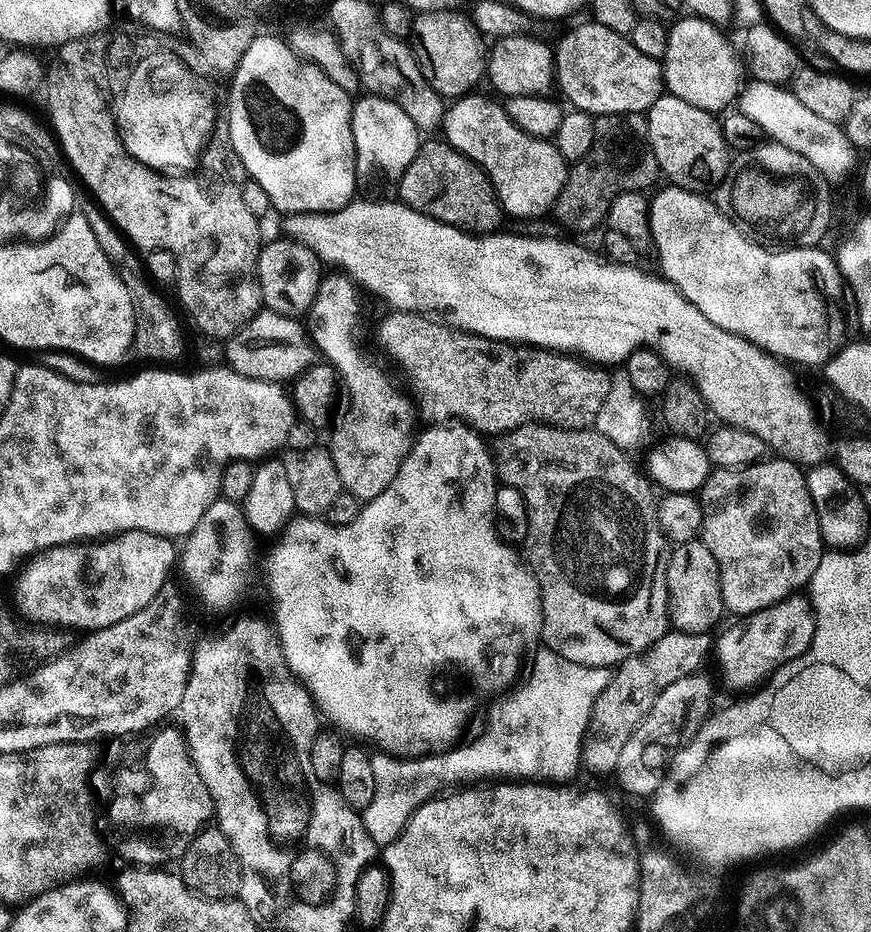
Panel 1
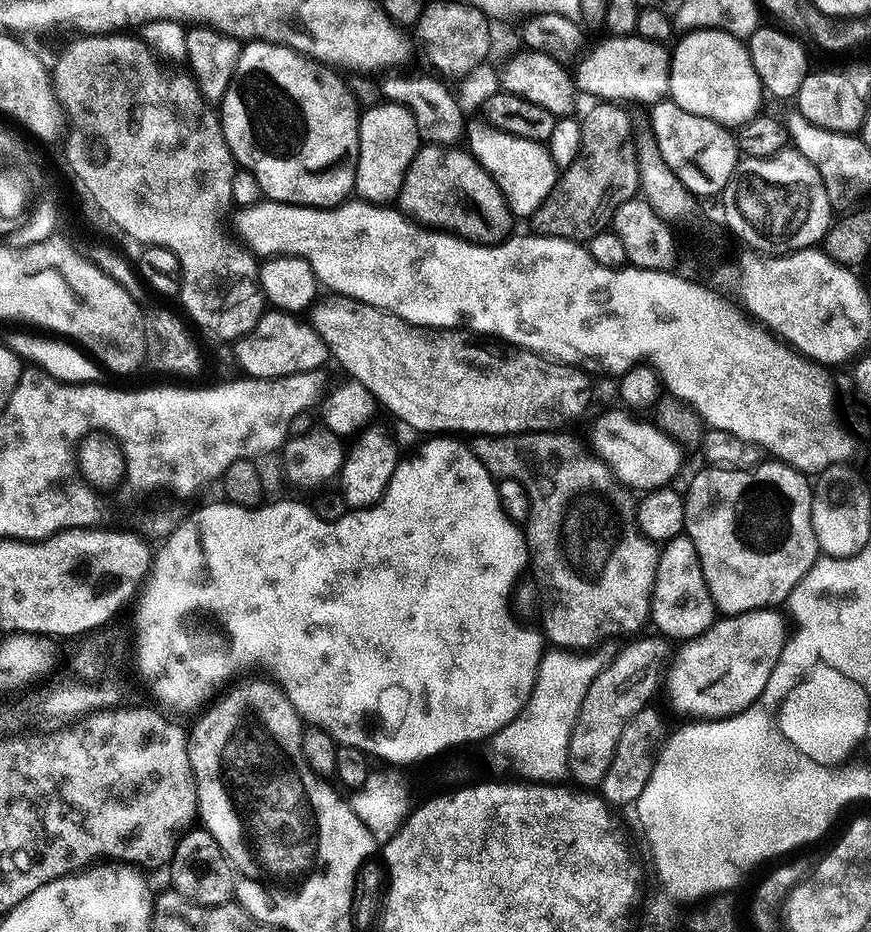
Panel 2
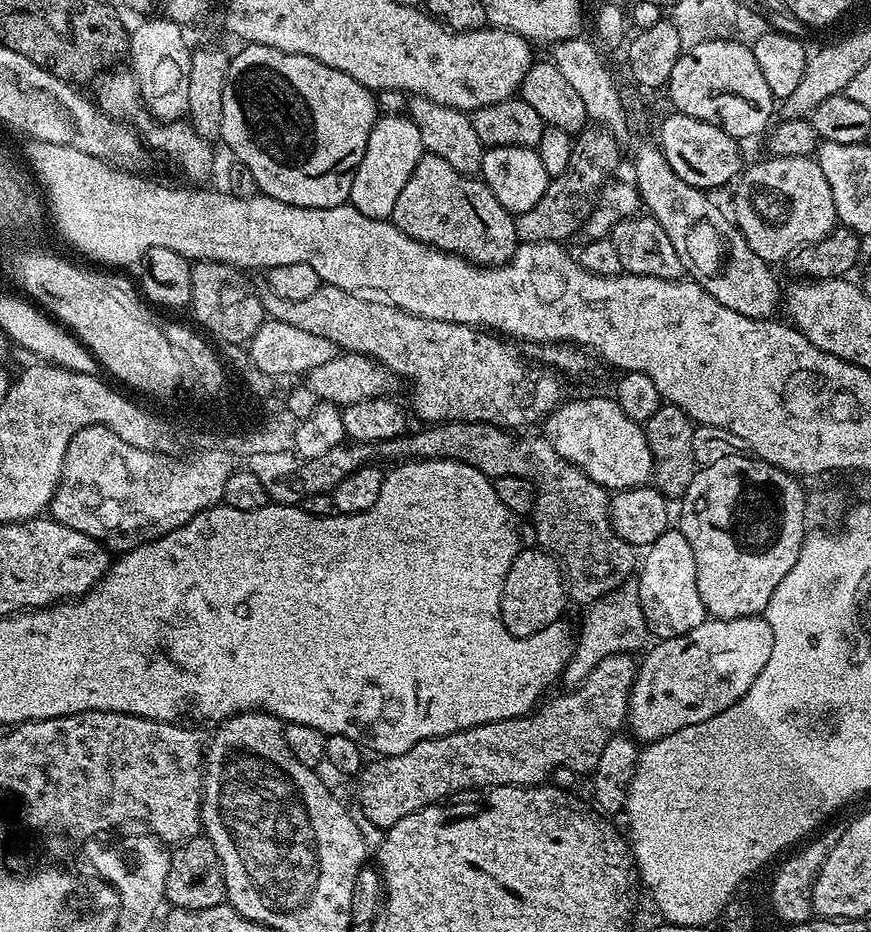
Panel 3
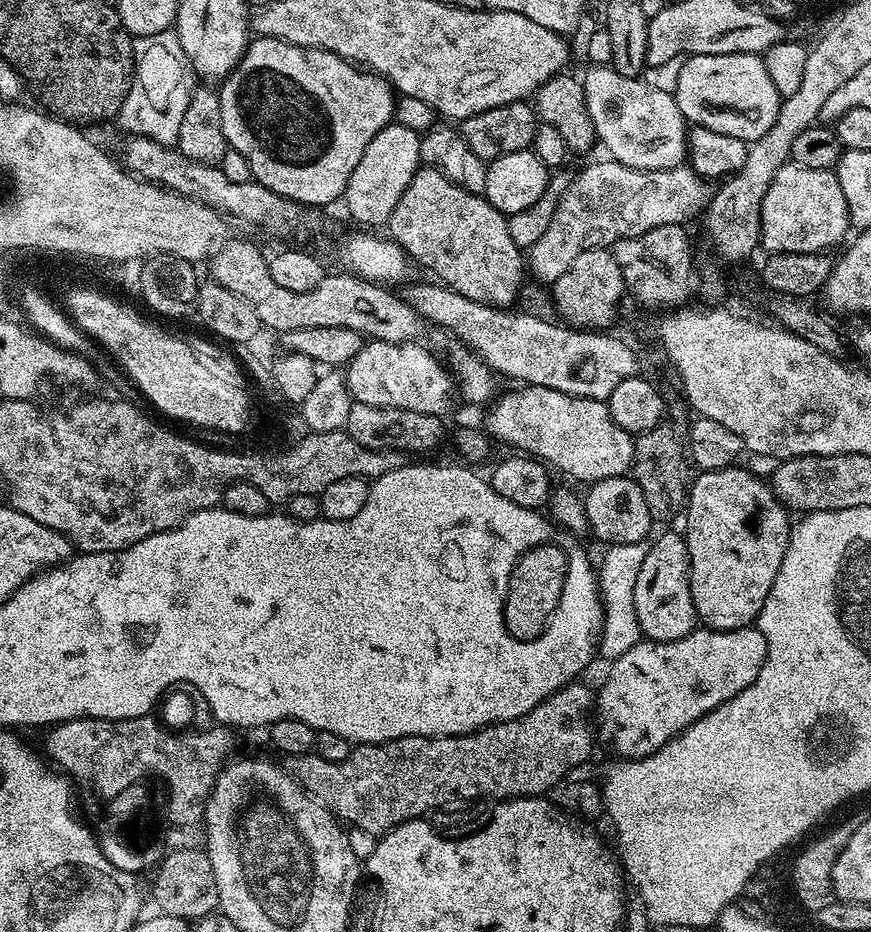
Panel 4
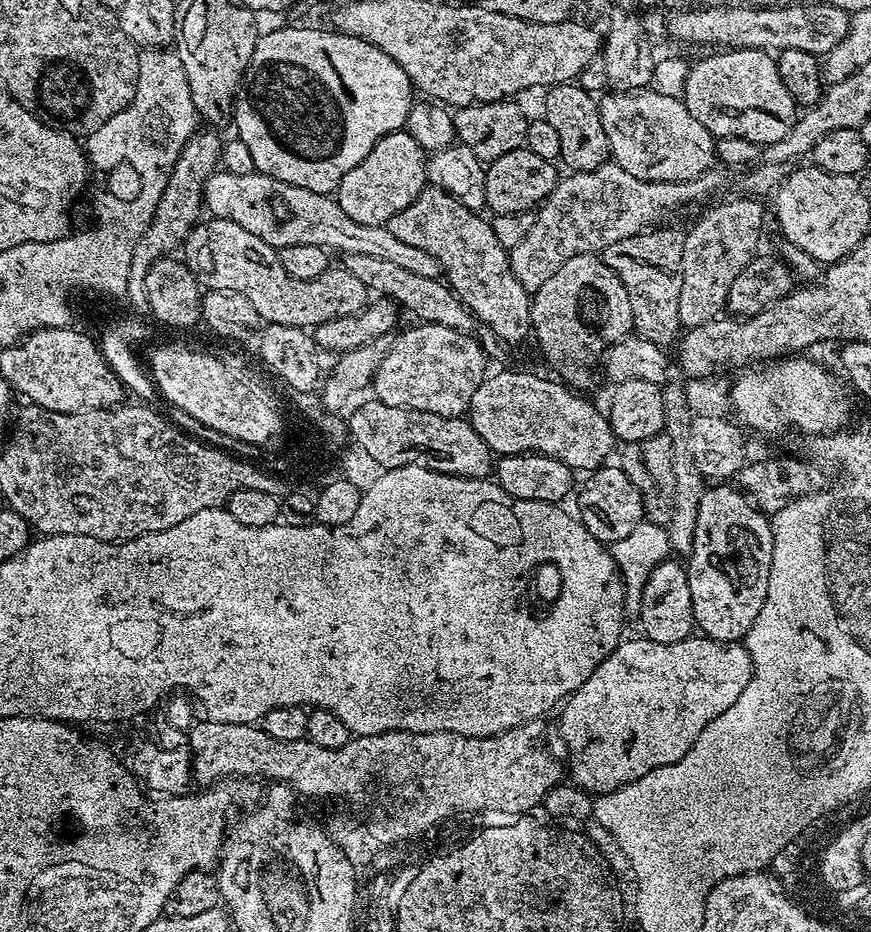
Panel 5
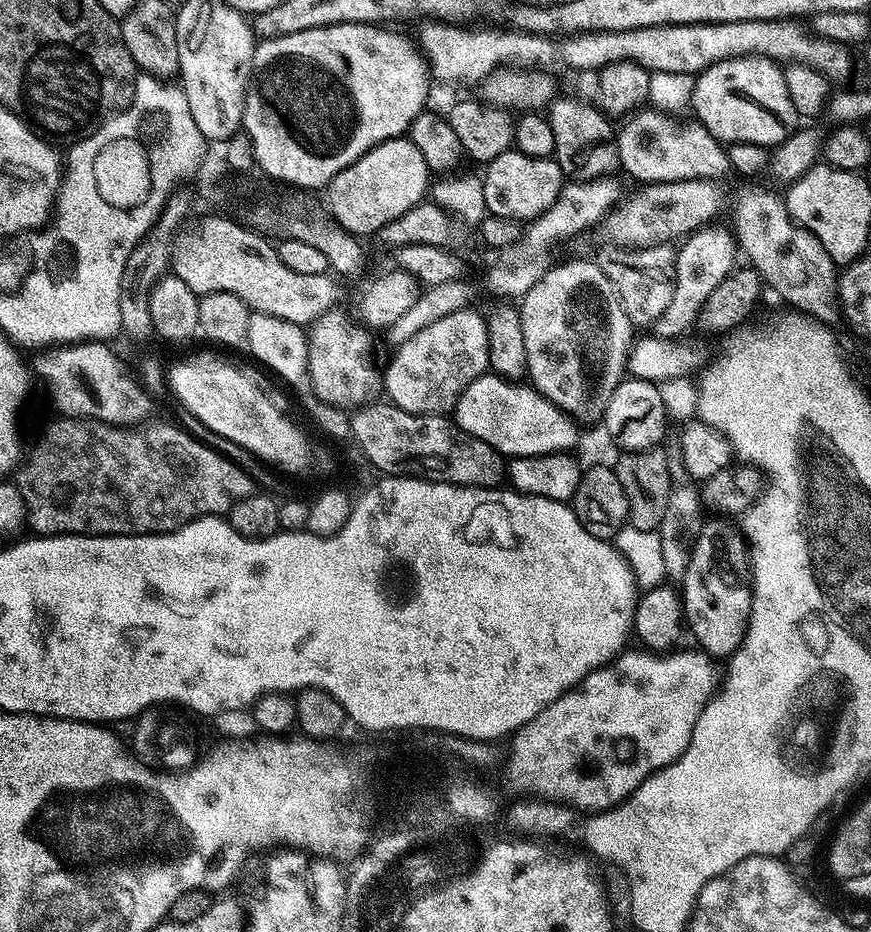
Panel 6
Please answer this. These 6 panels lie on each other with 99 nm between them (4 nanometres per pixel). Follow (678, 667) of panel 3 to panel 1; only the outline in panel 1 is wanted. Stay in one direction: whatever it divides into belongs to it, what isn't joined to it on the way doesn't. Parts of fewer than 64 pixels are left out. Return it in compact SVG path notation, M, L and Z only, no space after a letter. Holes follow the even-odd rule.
M793 594L774 606L737 619L714 640L714 656L720 676L728 688L755 689L763 685L777 668L806 651L816 629L816 615L807 595Z

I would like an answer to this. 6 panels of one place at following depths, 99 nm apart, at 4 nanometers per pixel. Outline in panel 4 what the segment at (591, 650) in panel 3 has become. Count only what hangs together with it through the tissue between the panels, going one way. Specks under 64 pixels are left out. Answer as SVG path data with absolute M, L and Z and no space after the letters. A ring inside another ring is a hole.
M648 540L642 542L626 542L625 544L609 544L603 550L604 557L598 560L598 579L600 581L600 601L604 603L604 625L600 631L600 647L598 649L601 657L605 656L608 662L617 660L630 646L640 643L642 633L638 626L638 614L634 614L634 585L638 583L638 573L642 570L642 562L648 553Z

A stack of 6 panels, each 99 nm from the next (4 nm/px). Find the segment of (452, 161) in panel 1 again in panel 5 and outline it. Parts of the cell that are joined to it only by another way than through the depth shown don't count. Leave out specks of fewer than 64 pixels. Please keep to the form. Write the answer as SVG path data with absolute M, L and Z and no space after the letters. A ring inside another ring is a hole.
M425 186L406 210L398 210L388 220L386 227L398 242L418 246L418 250L426 250L439 262L452 291L472 309L477 321L492 331L494 339L520 344L532 336L532 297L512 273L509 249L494 238L491 223L484 218L442 189Z

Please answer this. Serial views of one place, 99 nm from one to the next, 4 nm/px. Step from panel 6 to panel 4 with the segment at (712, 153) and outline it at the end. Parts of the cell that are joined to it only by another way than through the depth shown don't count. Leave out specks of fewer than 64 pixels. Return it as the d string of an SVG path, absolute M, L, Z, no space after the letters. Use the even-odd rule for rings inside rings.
M611 66L588 69L582 76L586 110L590 110L597 141L604 143L611 159L639 171L662 171L685 163L689 125L673 93L654 90L642 78L623 76Z

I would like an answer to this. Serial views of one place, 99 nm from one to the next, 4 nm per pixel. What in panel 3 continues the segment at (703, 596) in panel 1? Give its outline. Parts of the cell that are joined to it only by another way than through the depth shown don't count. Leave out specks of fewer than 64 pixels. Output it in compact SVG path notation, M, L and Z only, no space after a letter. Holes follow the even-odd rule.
M669 526L655 542L648 545L642 556L639 576L640 581L634 584L638 612L643 616L653 637L669 640L675 636L690 634L694 626L704 624L706 613L702 594L698 594L694 550L690 550L690 542L686 542L686 534L682 534L679 527Z

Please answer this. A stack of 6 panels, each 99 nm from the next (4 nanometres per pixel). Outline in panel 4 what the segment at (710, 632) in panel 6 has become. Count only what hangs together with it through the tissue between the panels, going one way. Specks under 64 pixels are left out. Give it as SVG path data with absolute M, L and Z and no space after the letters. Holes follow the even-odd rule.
M740 467L719 468L718 470L710 470L709 472L701 471L699 473L700 477L693 484L691 481L690 487L686 492L686 508L688 504L688 532L686 531L686 539L688 541L688 585L690 586L690 594L694 602L697 621L703 627L713 629L717 632L734 632L738 628L749 627L759 617L760 612L764 609L766 598L774 586L774 578L778 574L778 570L782 564L782 558L788 549L788 533L790 531L790 520L788 524L788 516L790 517L789 509L785 508L776 499L776 495L765 481L763 484L754 473L747 472L746 469Z

